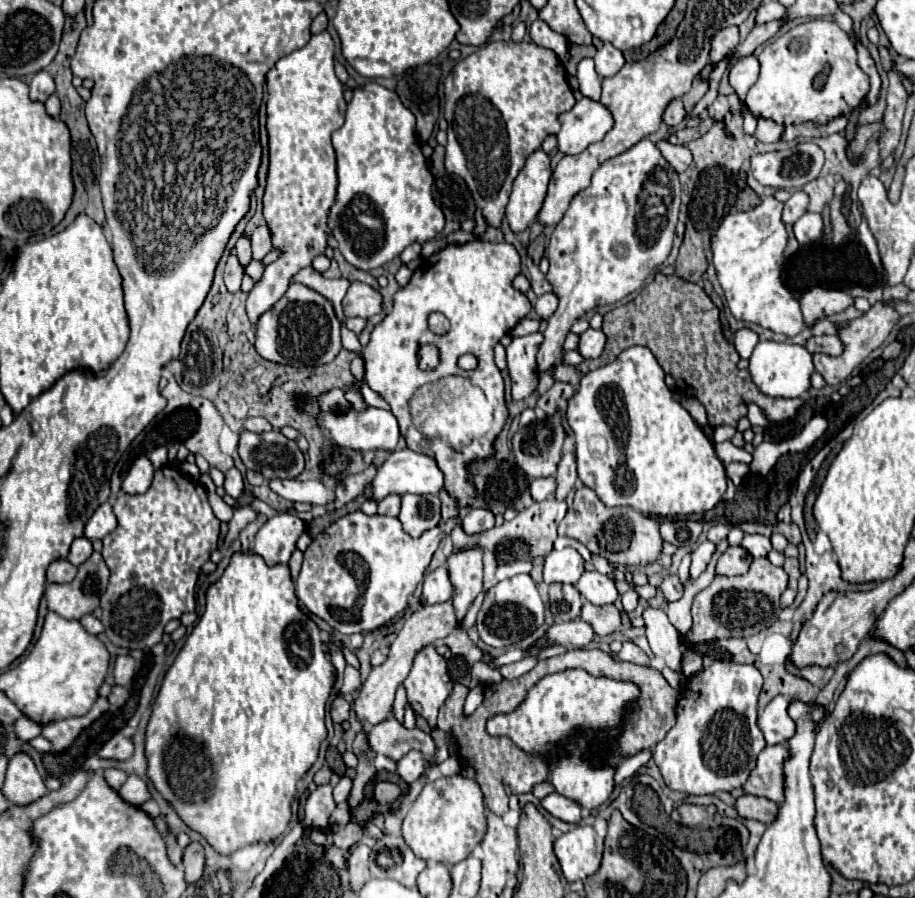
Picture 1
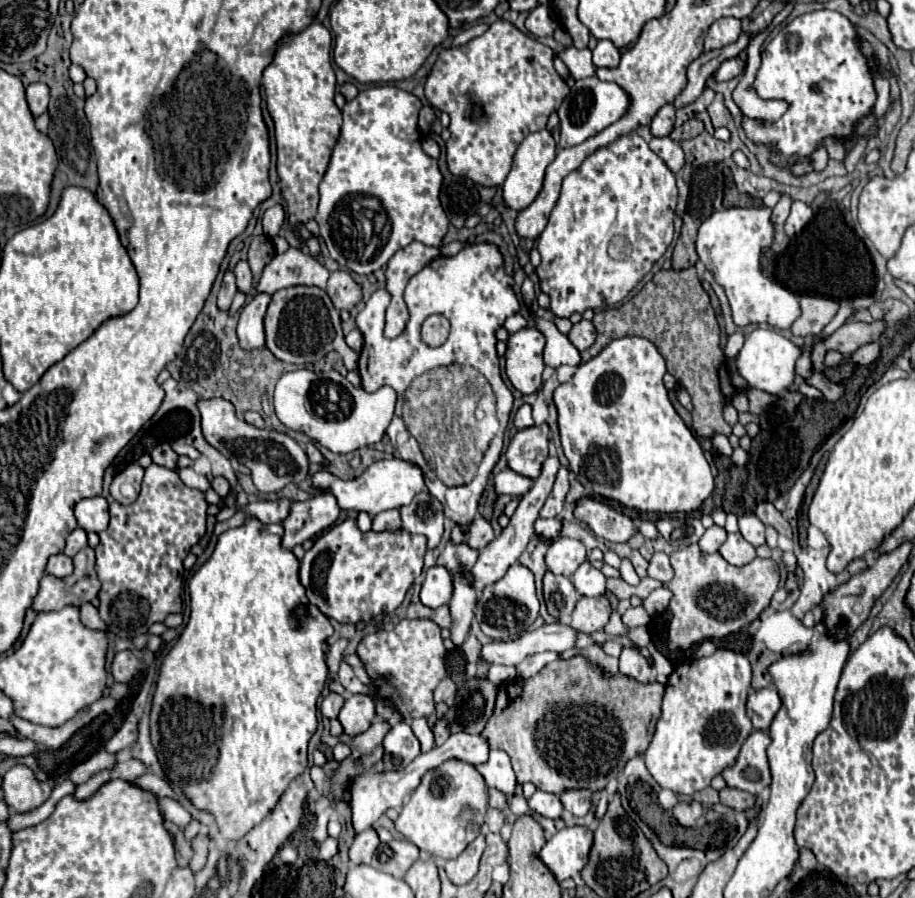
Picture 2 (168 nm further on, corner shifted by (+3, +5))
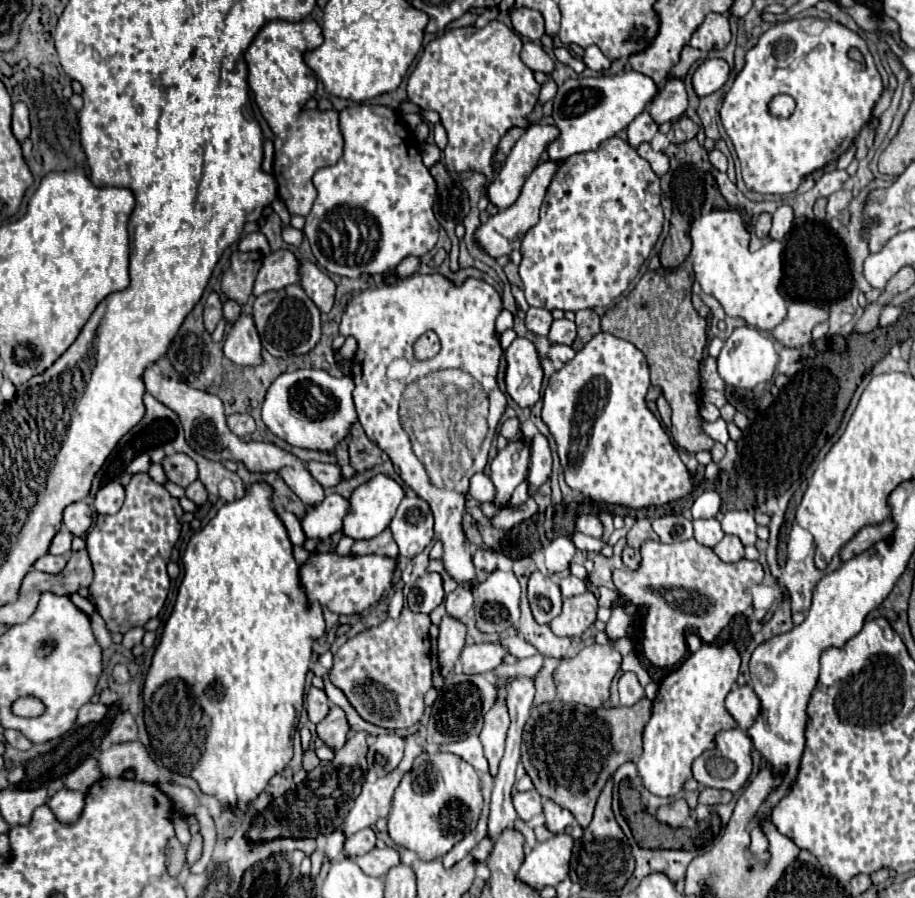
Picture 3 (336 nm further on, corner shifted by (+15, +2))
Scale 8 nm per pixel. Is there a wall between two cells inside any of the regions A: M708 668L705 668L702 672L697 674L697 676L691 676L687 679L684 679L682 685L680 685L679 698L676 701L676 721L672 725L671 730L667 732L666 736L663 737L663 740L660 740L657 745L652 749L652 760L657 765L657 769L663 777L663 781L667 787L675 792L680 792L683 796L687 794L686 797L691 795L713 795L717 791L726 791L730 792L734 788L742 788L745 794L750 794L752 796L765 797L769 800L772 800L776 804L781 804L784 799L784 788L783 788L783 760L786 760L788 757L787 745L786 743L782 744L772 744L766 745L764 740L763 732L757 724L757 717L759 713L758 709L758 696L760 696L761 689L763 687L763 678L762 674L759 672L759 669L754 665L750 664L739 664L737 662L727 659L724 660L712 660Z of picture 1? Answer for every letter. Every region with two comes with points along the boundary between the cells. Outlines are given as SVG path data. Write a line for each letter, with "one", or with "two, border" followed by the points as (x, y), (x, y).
A: two, border (766, 745), (755, 756), (754, 766), (740, 787)

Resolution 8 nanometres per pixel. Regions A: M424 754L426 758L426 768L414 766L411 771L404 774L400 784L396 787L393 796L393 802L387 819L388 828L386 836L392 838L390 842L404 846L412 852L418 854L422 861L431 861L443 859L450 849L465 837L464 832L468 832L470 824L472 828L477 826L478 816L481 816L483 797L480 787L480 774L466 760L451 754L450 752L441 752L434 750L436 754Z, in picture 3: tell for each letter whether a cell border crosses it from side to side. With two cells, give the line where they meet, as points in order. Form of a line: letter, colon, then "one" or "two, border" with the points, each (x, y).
A: one

